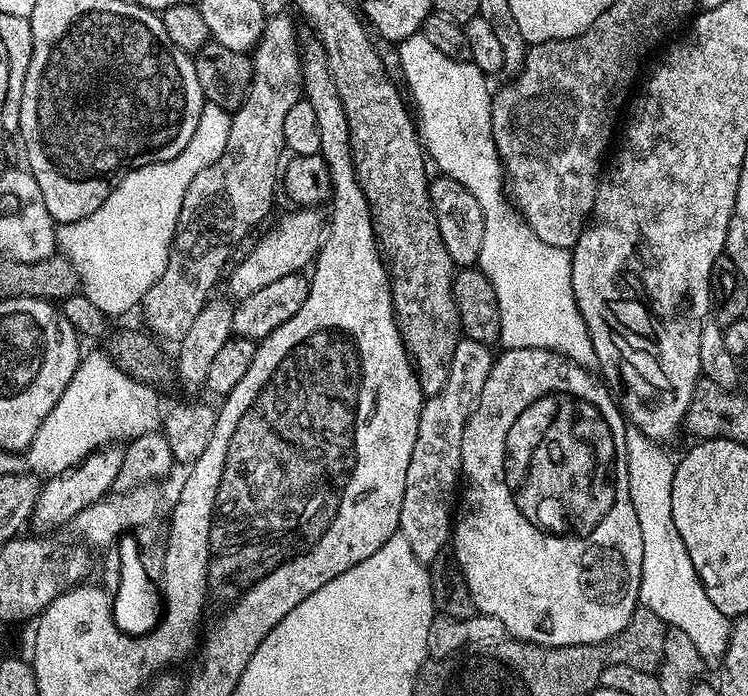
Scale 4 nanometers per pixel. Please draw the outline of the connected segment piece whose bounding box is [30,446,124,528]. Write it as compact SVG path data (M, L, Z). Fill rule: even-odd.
M100 446L97 452L89 451L81 464L67 468L55 474L43 483L40 496L36 500L36 509L32 511L31 527L58 528L75 521L77 514L86 510L94 502L103 500L114 489L114 478L118 478L118 469L122 466L124 448L120 446Z

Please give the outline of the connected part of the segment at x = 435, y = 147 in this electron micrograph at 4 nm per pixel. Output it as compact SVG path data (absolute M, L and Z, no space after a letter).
M423 31L415 32L410 38L399 41L398 44L398 72L404 75L404 80L408 83L408 88L412 91L411 103L414 105L414 120L418 125L418 135L423 143L424 151L427 159L434 165L437 173L454 178L458 182L462 182L462 186L466 186L466 190L470 190L470 194L474 194L474 198L478 198L478 206L482 206L482 214L484 215L484 233L482 234L482 250L478 267L481 272L486 274L486 278L490 278L490 282L494 286L494 294L498 294L498 310L502 318L502 326L500 327L499 343L505 349L509 348L545 348L551 352L557 352L559 356L564 356L568 360L581 366L592 366L596 364L596 355L594 354L594 346L590 334L586 330L586 324L582 318L582 314L576 305L574 298L574 290L572 289L572 253L567 248L559 248L558 246L550 246L550 242L542 242L542 238L538 238L538 234L529 226L524 217L510 203L509 197L506 195L506 177L504 174L504 166L500 159L500 155L496 153L494 146L494 138L492 137L492 102L490 99L490 88L488 92L488 84L485 73L478 70L478 66L471 62L455 60L454 58L446 58L446 54L441 54L439 50L434 50L434 46L426 37Z

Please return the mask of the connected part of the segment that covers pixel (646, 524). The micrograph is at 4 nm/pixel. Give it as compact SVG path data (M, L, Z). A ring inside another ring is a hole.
M629 427L626 434L626 474L630 482L630 502L634 502L634 514L638 514L638 526L642 526L642 578L640 579L640 598L639 603L643 607L654 610L654 614L658 614L658 618L662 618L665 625L682 630L682 634L690 637L690 642L694 642L694 650L698 650L698 654L702 654L702 658L709 665L716 666L723 661L726 654L726 646L728 645L728 635L732 629L730 623L730 616L727 616L714 601L711 600L709 589L704 587L704 583L700 580L700 576L696 572L694 562L690 562L690 554L686 550L686 542L682 542L682 538L678 534L678 526L674 526L674 510L672 509L672 493L668 491L668 484L674 486L674 474L676 473L676 466L673 457L668 457L663 452L661 445L657 441L646 438L646 434L642 434L638 429Z

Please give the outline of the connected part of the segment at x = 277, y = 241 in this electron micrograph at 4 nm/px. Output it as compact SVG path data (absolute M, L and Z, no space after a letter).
M300 206L296 212L288 212L252 249L248 257L227 277L228 288L236 295L237 301L245 300L254 290L270 286L277 278L286 278L286 274L303 273L315 261L321 243L326 235L325 217L320 217L315 207Z

